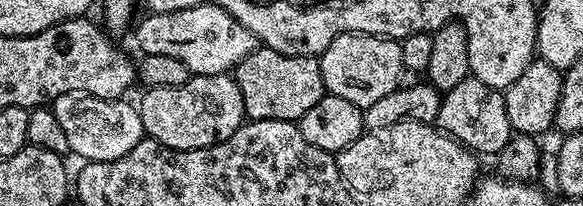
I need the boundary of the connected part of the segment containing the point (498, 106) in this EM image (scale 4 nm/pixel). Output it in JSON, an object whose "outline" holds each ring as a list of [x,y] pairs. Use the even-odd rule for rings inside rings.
{"outline":[[[471,77],[454,85],[454,89],[443,92],[435,126],[480,157],[483,155],[499,156],[501,149],[511,141],[514,134],[510,125],[510,117],[506,117],[503,90],[486,85],[486,81],[478,81]]]}

